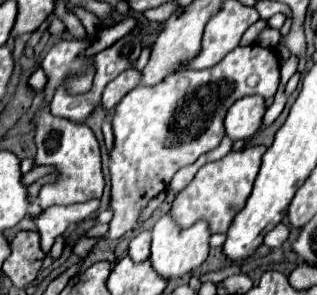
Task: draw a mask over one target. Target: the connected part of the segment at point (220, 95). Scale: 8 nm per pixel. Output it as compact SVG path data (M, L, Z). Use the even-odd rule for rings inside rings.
M252 43L252 45L246 45L246 47L236 47L236 49L234 49L234 51L230 51L230 53L228 53L228 55L226 55L220 63L216 63L216 65L214 65L214 67L210 67L210 69L202 69L202 71L178 71L178 73L168 75L166 79L162 79L160 83L156 83L156 85L152 85L152 87L148 87L148 85L138 85L138 87L134 87L132 91L128 91L128 93L124 95L124 99L116 105L114 115L112 115L112 129L114 129L114 137L116 137L114 149L112 149L112 153L110 153L112 211L114 211L114 217L112 217L112 221L110 221L110 229L108 229L108 233L106 233L104 237L96 237L96 239L92 239L85 236L76 241L76 243L74 243L74 247L72 247L74 254L79 257L85 257L91 252L92 247L96 245L96 241L98 241L98 239L118 239L118 237L122 237L126 231L136 229L136 219L138 219L140 211L146 207L146 203L148 203L154 195L158 195L160 191L164 191L164 189L168 187L168 183L170 183L172 175L174 175L180 167L194 163L194 161L196 161L202 153L208 153L210 149L216 149L216 147L222 143L222 139L224 139L224 135L226 135L226 133L224 133L224 115L226 115L228 107L230 107L234 101L238 101L240 97L246 97L246 95L260 95L260 97L264 97L264 99L274 99L274 95L276 95L278 87L280 87L280 59L278 59L276 49L274 49L274 47L262 47L262 45Z

